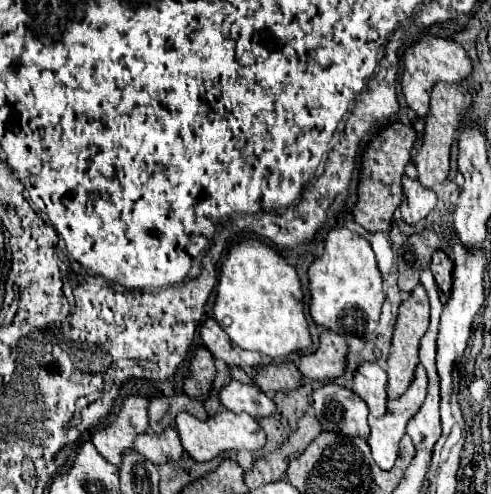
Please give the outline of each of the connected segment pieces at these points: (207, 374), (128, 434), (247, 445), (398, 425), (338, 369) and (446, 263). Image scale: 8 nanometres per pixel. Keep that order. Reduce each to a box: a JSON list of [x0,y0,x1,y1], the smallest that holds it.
[[184,346,216,400],[92,396,148,466],[174,408,266,462],[368,364,428,470],[300,330,348,380],[430,250,452,302]]

